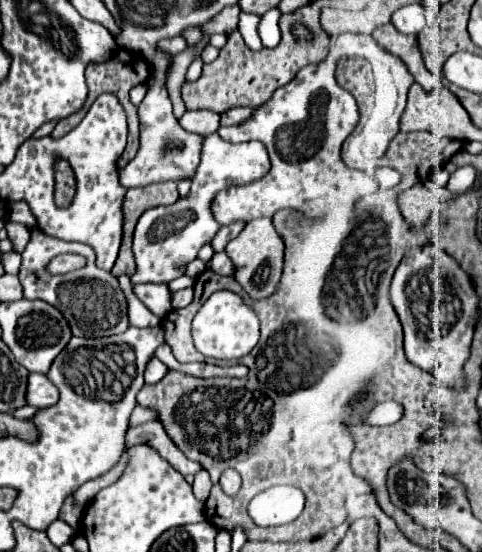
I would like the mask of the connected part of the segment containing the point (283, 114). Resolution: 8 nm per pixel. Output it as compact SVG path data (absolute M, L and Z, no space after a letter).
M350 34L336 36L334 38L334 56L332 56L332 48L330 48L326 60L304 66L290 84L278 88L278 92L274 92L272 100L268 100L266 104L256 108L252 118L246 120L244 124L220 126L218 134L226 142L232 142L232 144L250 142L250 140L262 142L268 150L272 170L266 176L262 176L262 180L256 180L254 184L226 188L226 190L218 192L218 196L214 198L214 204L212 204L212 212L214 212L214 218L218 220L218 224L224 226L224 224L232 224L234 220L250 222L260 216L274 216L280 208L296 208L296 210L302 210L308 218L320 218L326 210L332 210L332 208L352 210L354 202L360 196L364 196L368 190L374 188L372 178L366 172L348 168L340 158L342 142L352 134L352 130L358 124L358 106L354 102L354 96L352 94L348 96L348 92L344 88L340 88L334 78L336 60L346 54L350 54Z

